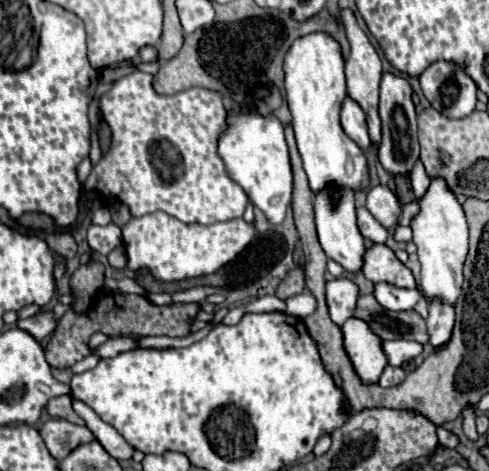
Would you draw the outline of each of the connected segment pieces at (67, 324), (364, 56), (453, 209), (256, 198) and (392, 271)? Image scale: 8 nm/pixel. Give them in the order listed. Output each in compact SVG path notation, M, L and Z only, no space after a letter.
M104 293L88 313L74 313L68 311L60 321L58 327L46 345L46 361L54 369L72 367L76 361L84 359L88 351L88 339L102 331L112 337L120 335L168 335L168 337L186 337L190 331L190 319L200 311L198 303L176 303L174 307L158 307L152 305L142 295L120 295L120 293Z
M350 9L342 11L342 21L346 27L346 35L350 41L350 57L346 61L346 85L348 85L348 95L364 109L366 113L366 121L368 121L368 133L372 143L378 147L380 139L382 139L382 125L380 125L380 115L378 115L378 83L382 77L382 63L380 57L376 53L376 49L370 45L366 33L358 27L354 15Z
M432 177L422 199L418 199L420 211L412 217L412 241L418 247L418 259L422 263L420 285L426 299L442 299L450 305L456 303L462 287L462 265L468 253L468 225L462 205L450 191L444 177Z
M234 109L232 115L228 115L228 131L220 137L218 153L230 173L230 177L246 191L250 201L262 209L270 223L282 223L288 205L292 203L292 167L290 167L290 155L288 145L284 139L284 127L276 117L260 117L260 115L242 115L238 109Z
M374 243L372 247L366 249L362 257L362 273L372 283L386 281L396 287L406 287L406 289L416 287L412 271L396 259L394 251L388 245Z

